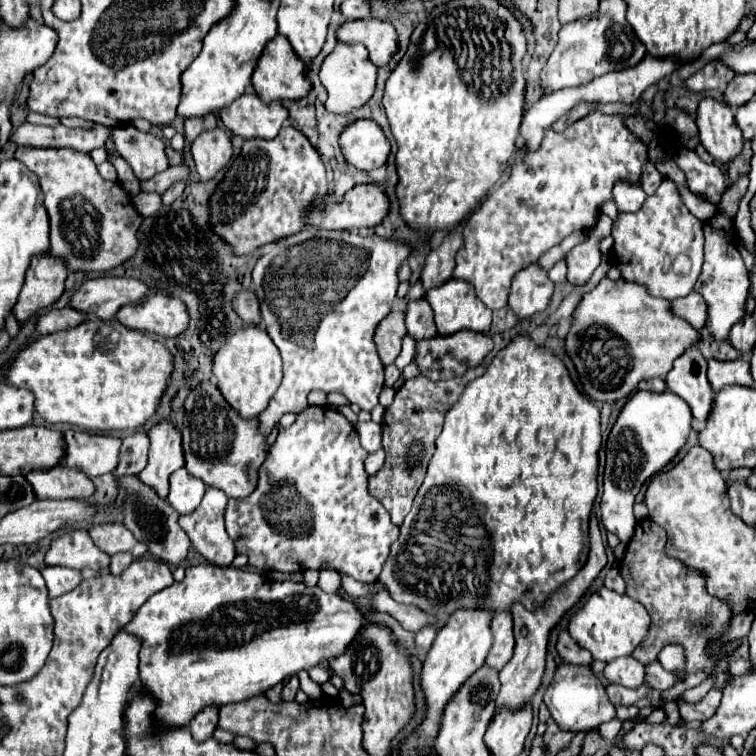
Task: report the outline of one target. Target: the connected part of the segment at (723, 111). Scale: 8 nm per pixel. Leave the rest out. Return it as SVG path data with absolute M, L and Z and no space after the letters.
M704 99L698 105L696 125L700 143L720 165L730 165L744 149L746 139L734 121L734 111L728 105Z

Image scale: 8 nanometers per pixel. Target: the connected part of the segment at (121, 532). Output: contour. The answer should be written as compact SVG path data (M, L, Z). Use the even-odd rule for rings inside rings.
M122 523L96 525L88 533L96 547L108 555L130 553L134 559L142 559L148 553L148 547L142 541L138 541Z

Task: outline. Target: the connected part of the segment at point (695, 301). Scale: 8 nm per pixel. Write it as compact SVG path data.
M696 291L688 293L686 297L678 297L678 299L670 301L670 311L676 317L688 321L696 331L700 331L704 327L706 307L704 307L704 299L700 299L700 293L696 293Z

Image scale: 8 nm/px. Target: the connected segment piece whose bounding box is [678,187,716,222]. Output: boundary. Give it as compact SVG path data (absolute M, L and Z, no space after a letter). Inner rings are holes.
M680 187L678 191L682 197L683 203L688 207L689 211L700 221L706 222L713 216L716 211L715 205L700 200L687 187Z

